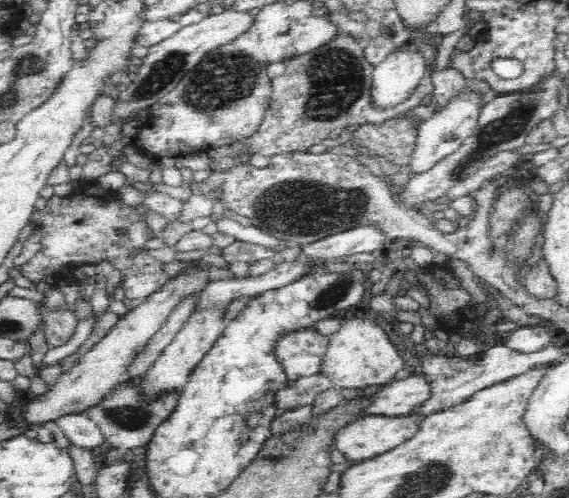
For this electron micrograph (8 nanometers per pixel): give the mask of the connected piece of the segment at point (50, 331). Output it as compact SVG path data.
M67 304L57 309L47 310L43 314L45 325L45 341L50 347L57 347L67 343L73 335L77 325L77 315L71 311Z

